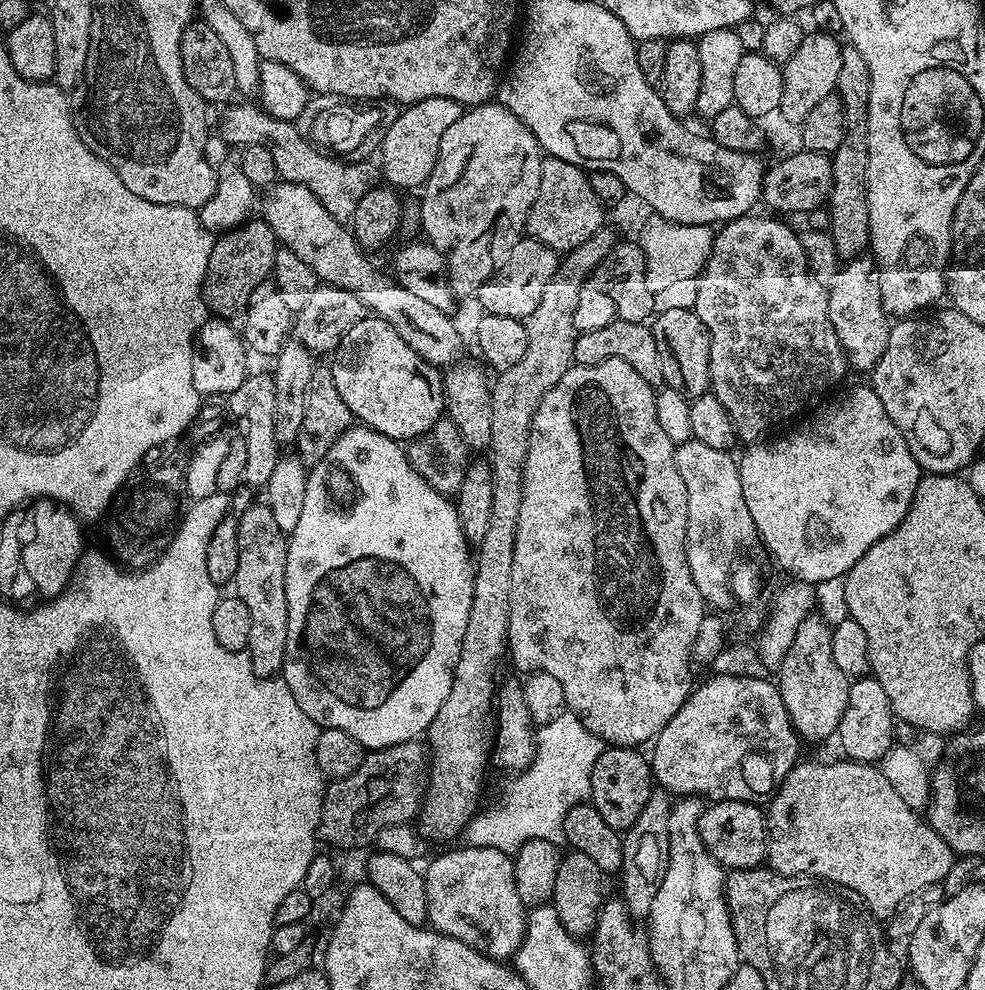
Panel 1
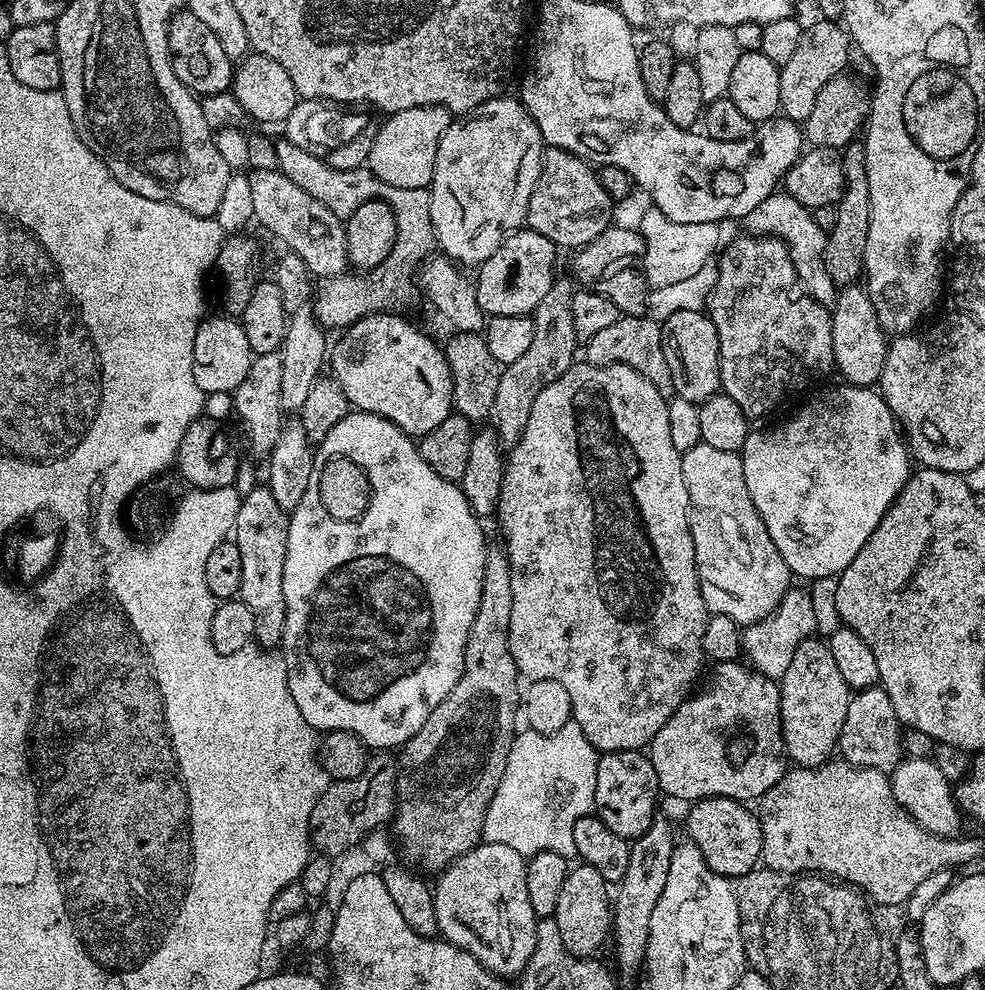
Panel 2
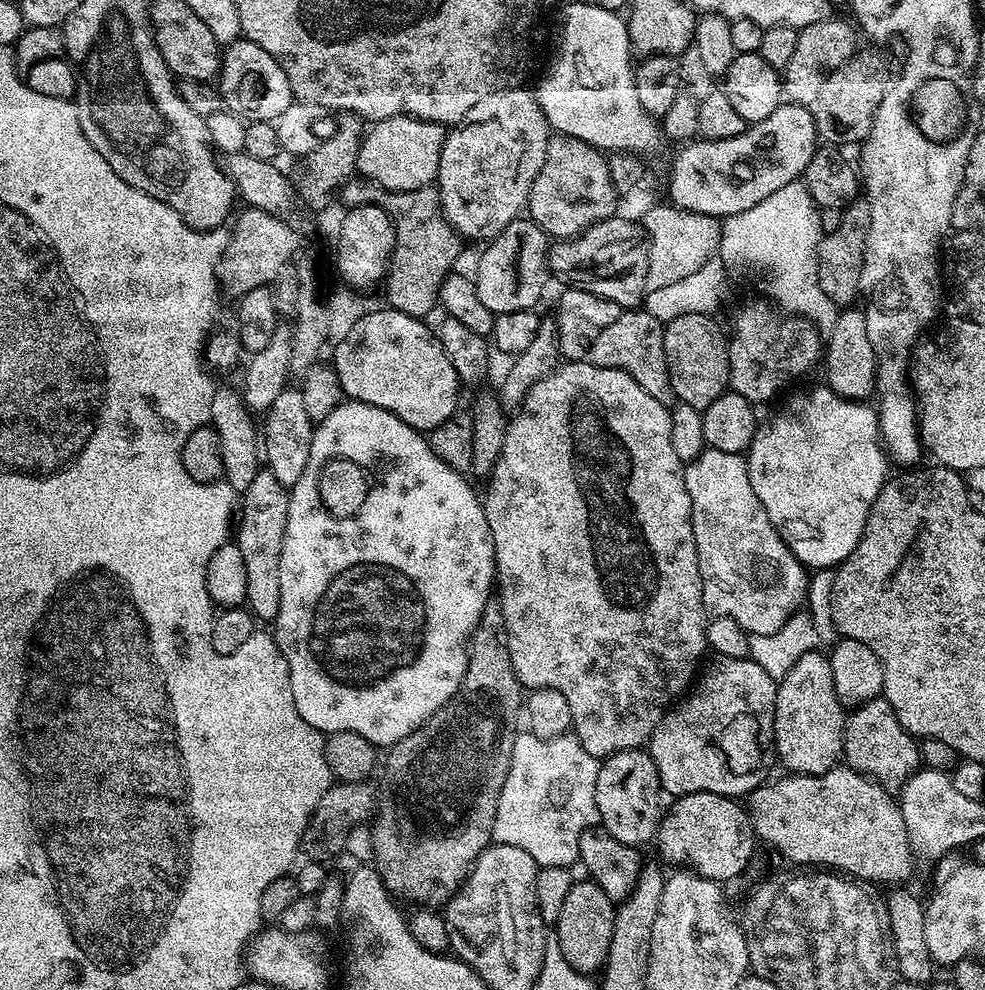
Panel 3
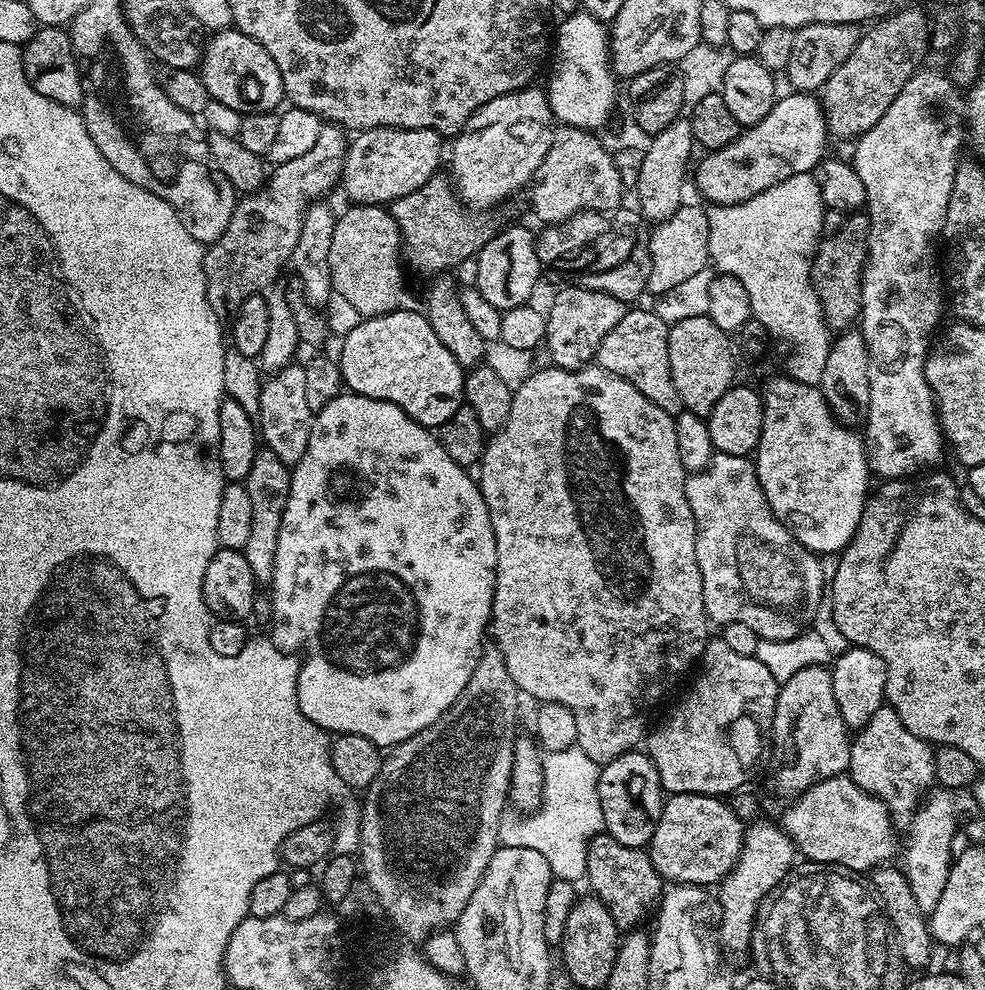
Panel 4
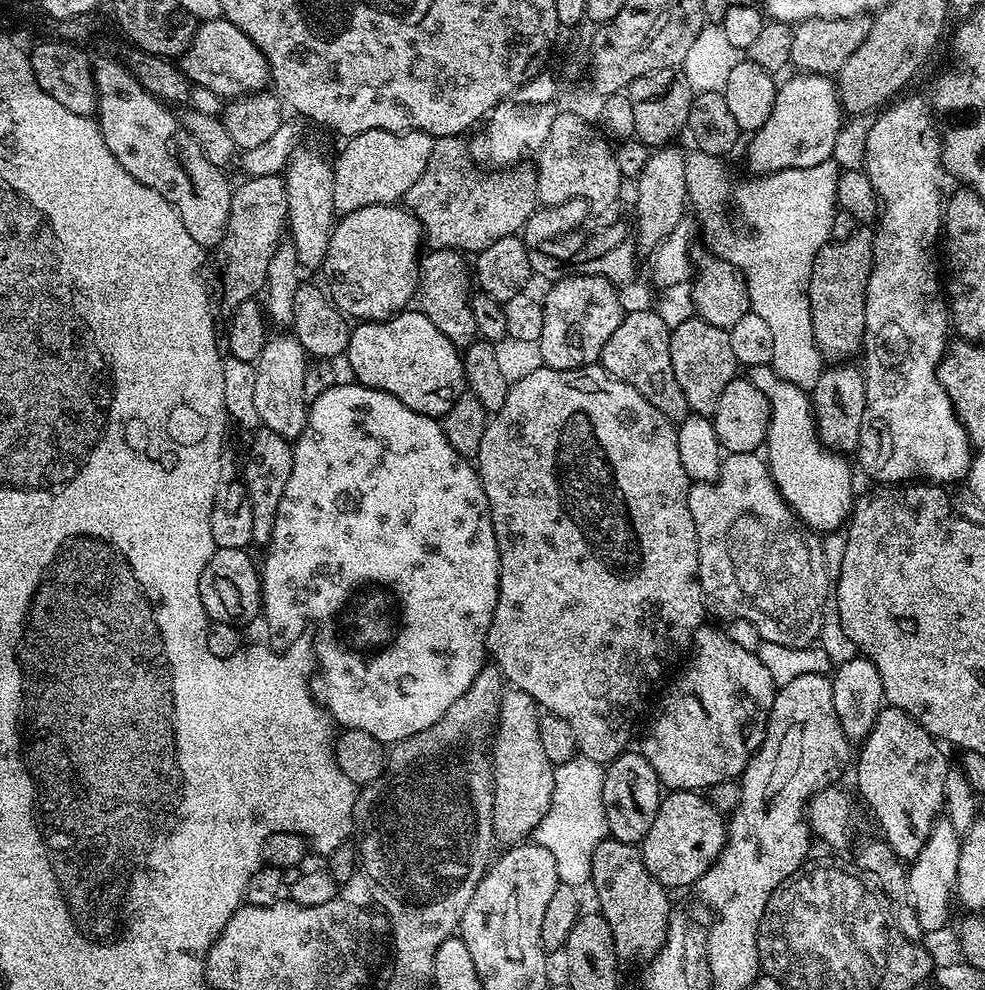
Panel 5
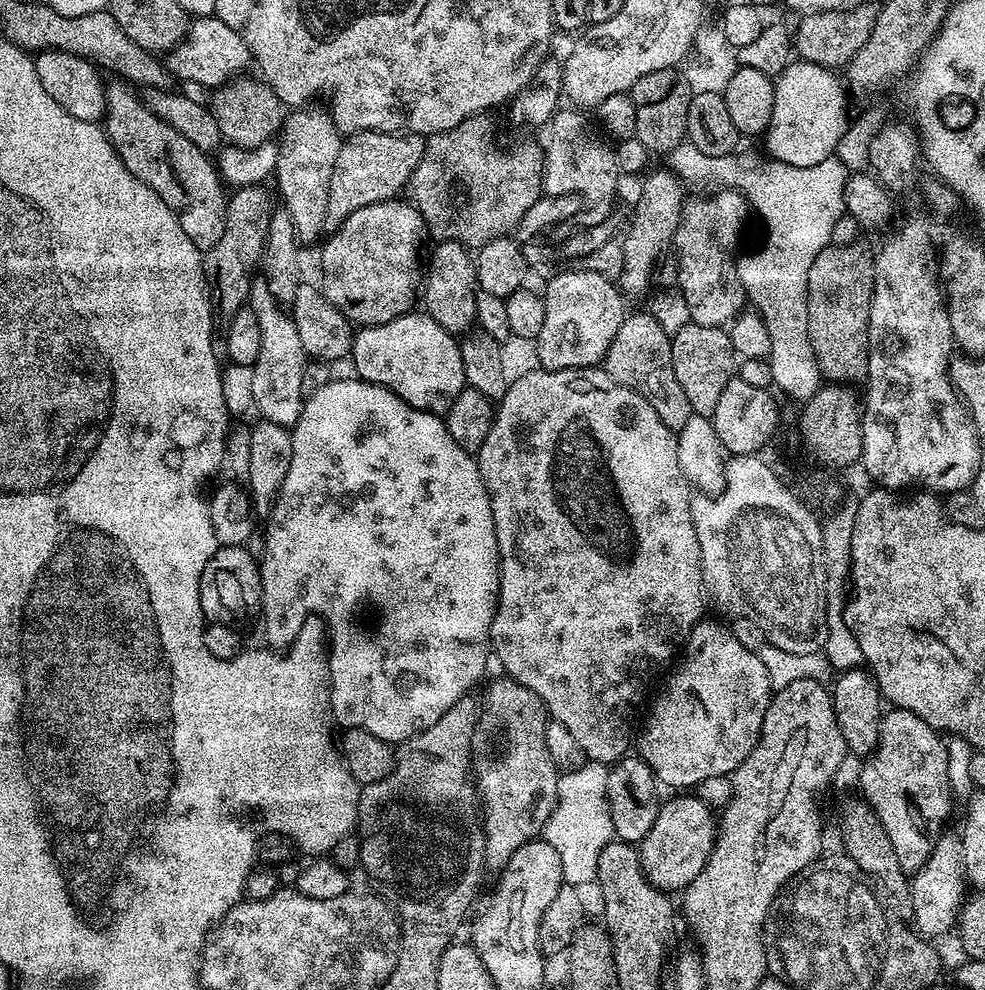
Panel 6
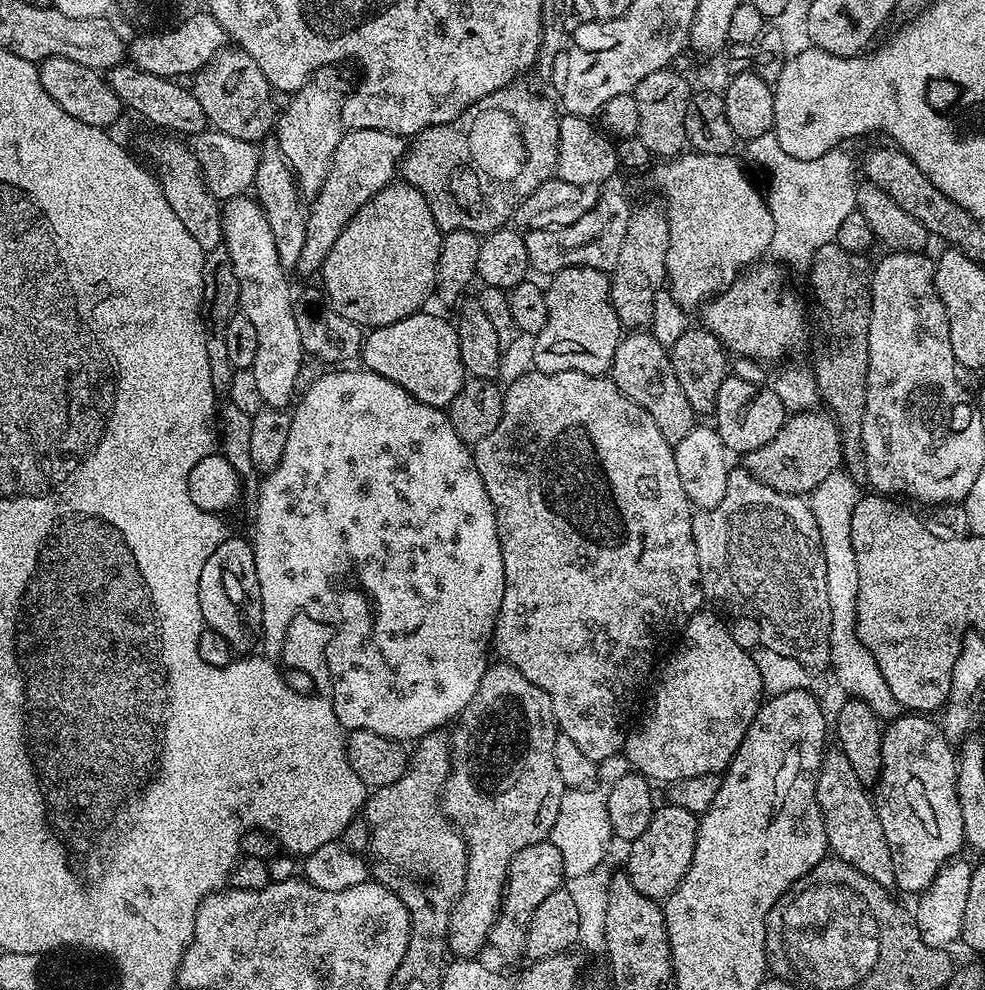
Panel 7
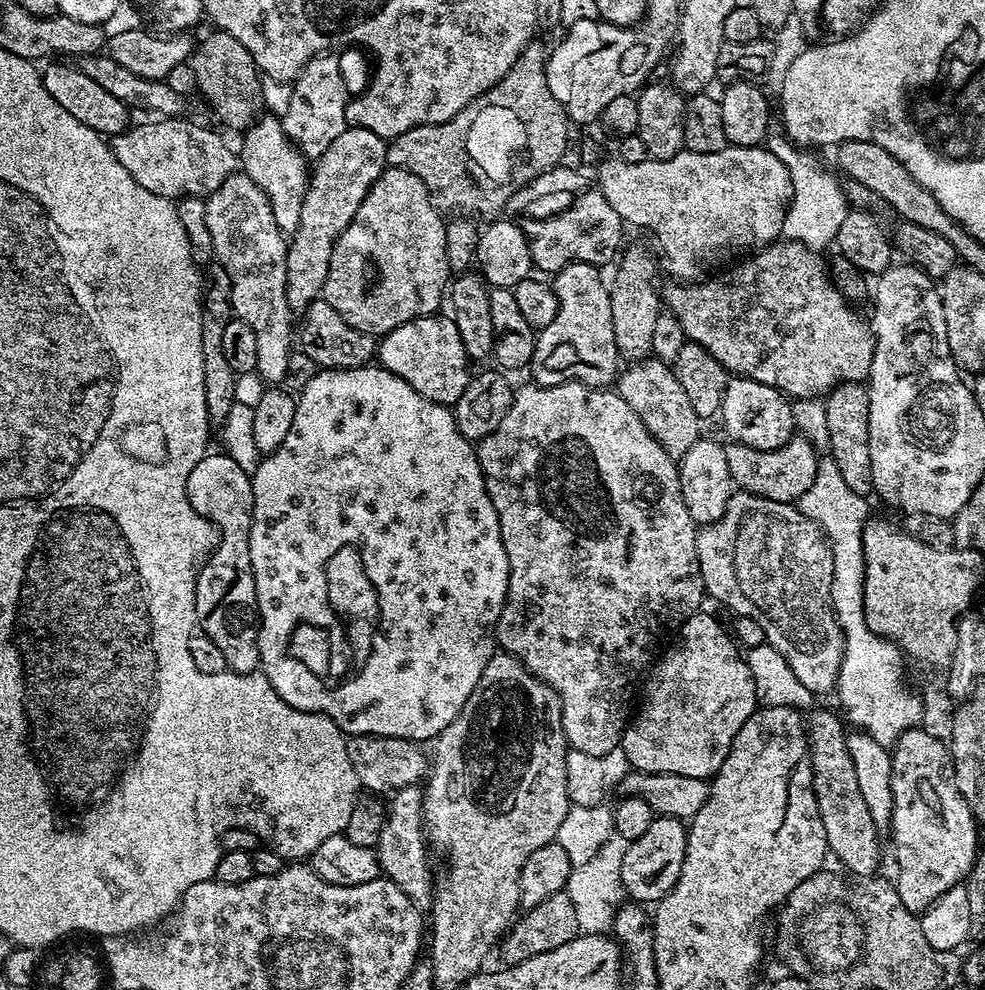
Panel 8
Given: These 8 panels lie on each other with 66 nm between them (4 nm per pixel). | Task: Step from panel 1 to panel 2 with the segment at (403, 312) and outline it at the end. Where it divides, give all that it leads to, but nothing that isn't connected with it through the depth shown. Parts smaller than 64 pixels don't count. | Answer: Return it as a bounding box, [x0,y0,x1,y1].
[249,168,349,278]

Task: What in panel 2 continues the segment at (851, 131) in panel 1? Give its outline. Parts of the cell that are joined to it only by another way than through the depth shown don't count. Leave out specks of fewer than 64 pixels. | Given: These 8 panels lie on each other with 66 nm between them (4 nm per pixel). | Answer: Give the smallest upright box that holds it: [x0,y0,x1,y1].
[824,142,870,286]

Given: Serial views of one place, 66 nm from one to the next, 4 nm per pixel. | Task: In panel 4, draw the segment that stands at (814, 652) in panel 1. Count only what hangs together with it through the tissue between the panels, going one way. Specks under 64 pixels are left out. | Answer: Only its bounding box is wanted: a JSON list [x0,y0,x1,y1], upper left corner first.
[771,665,850,797]

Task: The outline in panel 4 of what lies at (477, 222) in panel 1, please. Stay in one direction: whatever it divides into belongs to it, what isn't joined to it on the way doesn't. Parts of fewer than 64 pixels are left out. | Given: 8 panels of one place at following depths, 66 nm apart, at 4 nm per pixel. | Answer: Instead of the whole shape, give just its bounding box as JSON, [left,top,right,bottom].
[450,93,554,209]

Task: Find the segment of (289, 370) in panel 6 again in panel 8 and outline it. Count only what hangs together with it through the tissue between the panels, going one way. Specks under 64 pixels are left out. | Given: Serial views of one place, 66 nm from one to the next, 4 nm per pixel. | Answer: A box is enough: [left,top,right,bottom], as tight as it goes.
[204,170,294,385]

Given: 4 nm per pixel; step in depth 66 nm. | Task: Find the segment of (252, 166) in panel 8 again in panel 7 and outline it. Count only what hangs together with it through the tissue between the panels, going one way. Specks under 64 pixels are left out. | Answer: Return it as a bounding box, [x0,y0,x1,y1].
[254,139,306,270]

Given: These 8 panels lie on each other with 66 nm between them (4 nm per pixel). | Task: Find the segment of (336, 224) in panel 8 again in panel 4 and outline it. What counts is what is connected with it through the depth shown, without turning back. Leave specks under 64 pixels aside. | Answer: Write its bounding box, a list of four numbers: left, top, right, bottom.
[342,128,446,205]

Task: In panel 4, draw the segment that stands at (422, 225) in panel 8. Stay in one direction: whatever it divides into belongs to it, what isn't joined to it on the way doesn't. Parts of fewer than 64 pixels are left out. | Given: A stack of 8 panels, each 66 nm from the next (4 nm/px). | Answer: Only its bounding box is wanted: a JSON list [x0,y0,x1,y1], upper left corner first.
[330,204,404,317]

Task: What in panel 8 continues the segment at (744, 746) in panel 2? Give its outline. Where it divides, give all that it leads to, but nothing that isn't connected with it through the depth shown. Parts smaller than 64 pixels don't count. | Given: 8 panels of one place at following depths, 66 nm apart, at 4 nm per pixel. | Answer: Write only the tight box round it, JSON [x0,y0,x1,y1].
[620,610,758,781]

